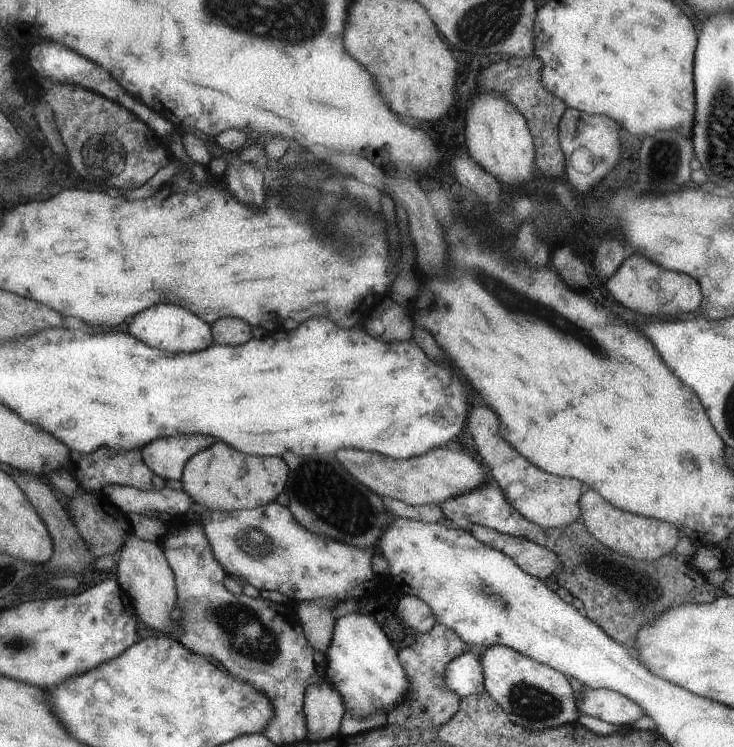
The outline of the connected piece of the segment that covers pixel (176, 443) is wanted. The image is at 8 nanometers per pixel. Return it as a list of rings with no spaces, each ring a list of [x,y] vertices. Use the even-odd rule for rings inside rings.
[[[177,434],[177,436],[167,438],[155,438],[150,445],[143,446],[140,454],[145,466],[151,470],[153,475],[157,475],[165,481],[169,478],[180,480],[186,462],[199,450],[209,448],[215,441],[213,436],[204,434]]]

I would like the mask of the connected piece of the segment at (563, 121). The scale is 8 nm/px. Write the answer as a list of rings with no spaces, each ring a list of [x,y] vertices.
[[[567,107],[558,122],[558,141],[565,156],[565,168],[567,168],[565,176],[571,182],[571,186],[579,192],[589,190],[595,182],[601,180],[601,176],[605,176],[607,160],[609,160],[609,170],[619,160],[617,126],[608,116],[586,115]]]

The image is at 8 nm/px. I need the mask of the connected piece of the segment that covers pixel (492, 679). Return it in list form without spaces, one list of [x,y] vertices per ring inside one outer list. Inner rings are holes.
[[[497,644],[483,648],[479,662],[482,663],[484,691],[506,711],[511,722],[527,726],[529,730],[543,730],[577,720],[571,686],[561,672]]]

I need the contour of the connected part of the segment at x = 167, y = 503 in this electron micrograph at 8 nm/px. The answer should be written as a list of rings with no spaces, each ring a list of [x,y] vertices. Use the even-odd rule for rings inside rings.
[[[109,484],[101,490],[101,496],[117,507],[124,514],[147,514],[158,512],[173,517],[183,516],[189,506],[191,498],[181,489],[173,490],[163,487],[161,490],[137,490],[131,486]]]

